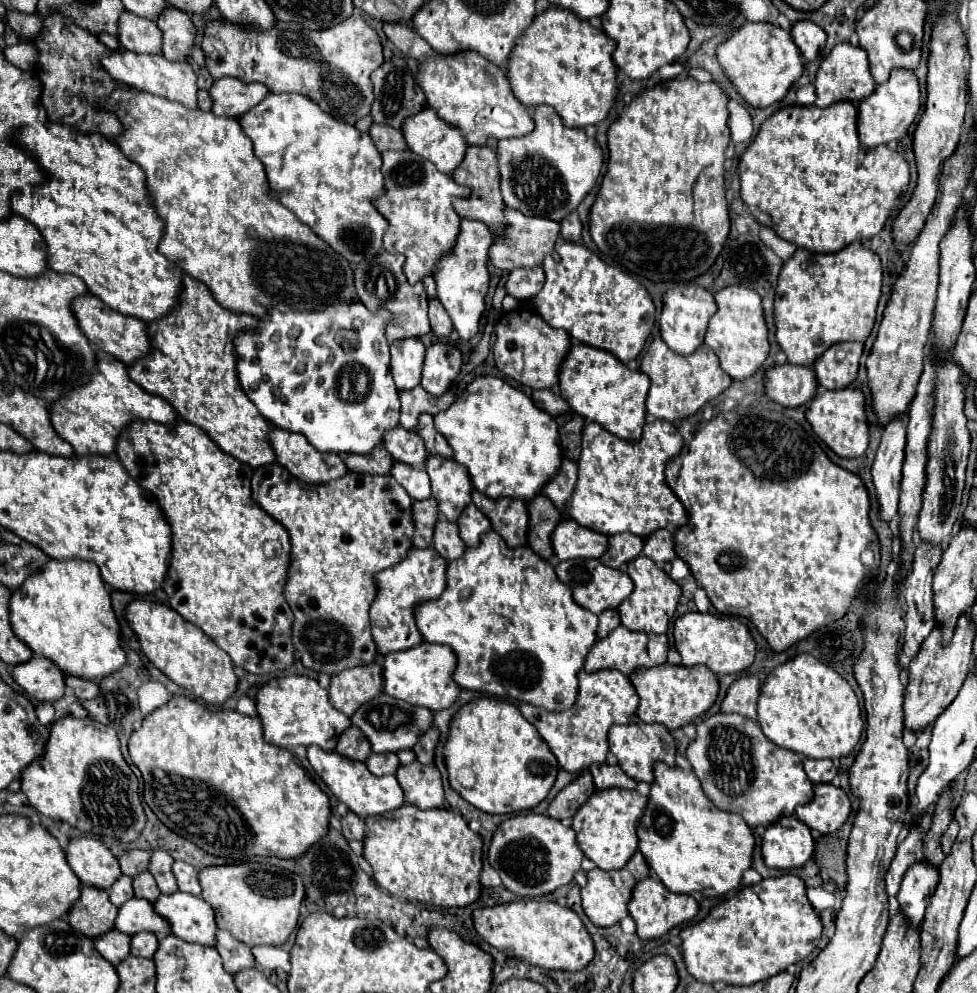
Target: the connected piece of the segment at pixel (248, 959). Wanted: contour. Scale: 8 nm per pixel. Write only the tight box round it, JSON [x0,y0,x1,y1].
[214,931,254,973]

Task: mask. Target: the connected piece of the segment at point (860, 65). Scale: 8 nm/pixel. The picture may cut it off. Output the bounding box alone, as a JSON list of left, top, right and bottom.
[816,43,876,107]

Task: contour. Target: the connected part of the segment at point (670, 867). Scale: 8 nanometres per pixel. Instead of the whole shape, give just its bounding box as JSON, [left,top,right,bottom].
[636,763,754,897]

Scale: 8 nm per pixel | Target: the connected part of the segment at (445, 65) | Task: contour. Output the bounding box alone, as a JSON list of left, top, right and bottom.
[416,51,534,145]

